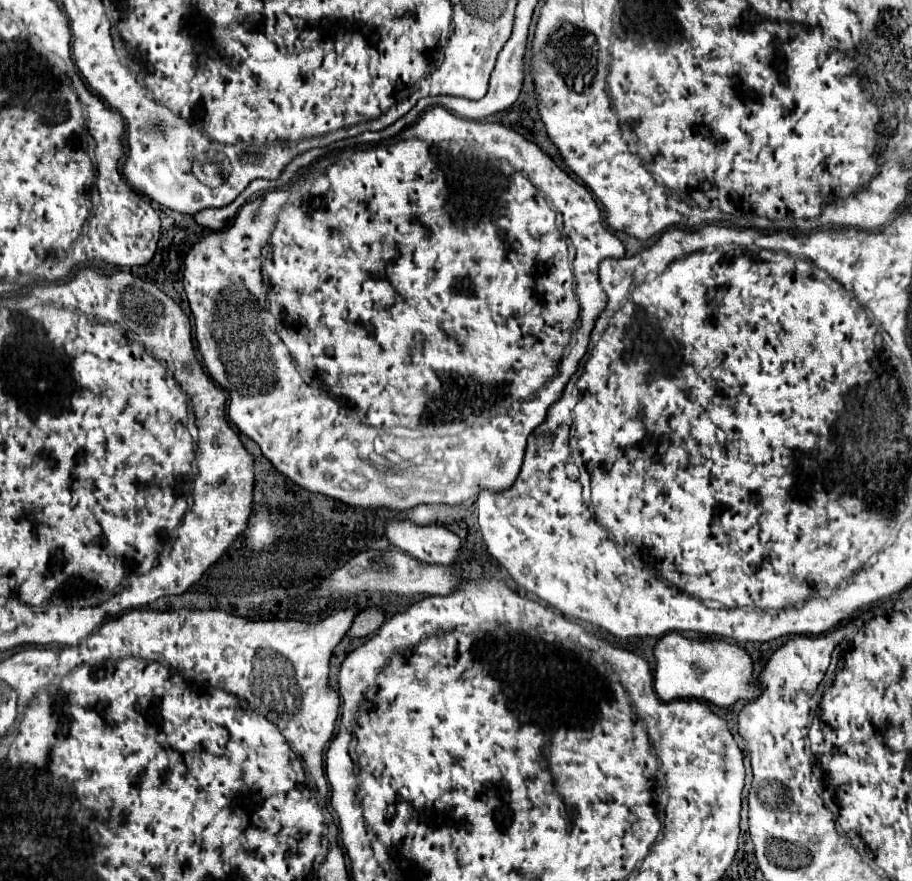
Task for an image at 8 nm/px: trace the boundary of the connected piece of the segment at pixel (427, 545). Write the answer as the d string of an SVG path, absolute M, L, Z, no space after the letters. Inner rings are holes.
M387 520L385 536L395 548L427 564L453 564L461 546L457 534L443 526L419 526L411 520Z

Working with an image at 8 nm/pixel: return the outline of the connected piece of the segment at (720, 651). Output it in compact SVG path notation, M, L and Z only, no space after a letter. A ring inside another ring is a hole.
M677 632L665 634L655 646L655 690L663 702L677 698L699 698L717 706L731 706L737 700L751 700L757 696L757 684L753 682L753 662L749 654L723 640L697 642L683 638Z

